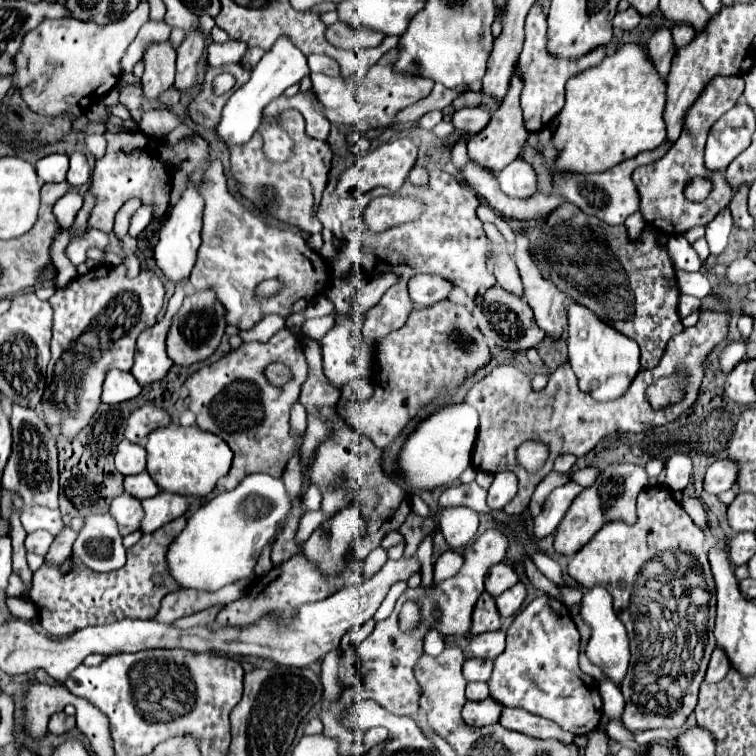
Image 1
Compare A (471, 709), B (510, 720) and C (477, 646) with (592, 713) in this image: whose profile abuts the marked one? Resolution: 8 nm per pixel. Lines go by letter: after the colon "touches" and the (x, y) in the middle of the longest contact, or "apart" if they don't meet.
A: touches (496, 701)
B: touches (541, 717)
C: touches (505, 646)

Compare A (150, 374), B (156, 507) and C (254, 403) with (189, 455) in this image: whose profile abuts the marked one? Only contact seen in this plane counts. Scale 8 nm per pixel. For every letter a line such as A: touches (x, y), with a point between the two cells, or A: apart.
A: apart
B: touches (174, 492)
C: touches (225, 443)

